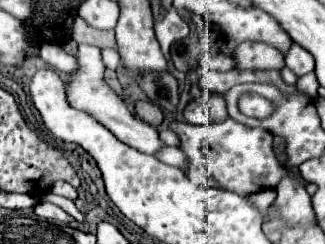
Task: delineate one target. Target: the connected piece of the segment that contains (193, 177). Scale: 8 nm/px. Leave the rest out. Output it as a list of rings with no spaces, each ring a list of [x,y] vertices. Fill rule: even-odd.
[[[228,117],[226,121],[210,127],[196,127],[186,121],[172,121],[172,131],[176,131],[182,139],[182,151],[188,157],[186,175],[192,183],[204,183],[206,171],[228,191],[258,193],[264,189],[274,189],[286,173],[272,151],[272,133],[264,129],[248,127]],[[206,143],[210,147],[210,153],[206,153]]]

